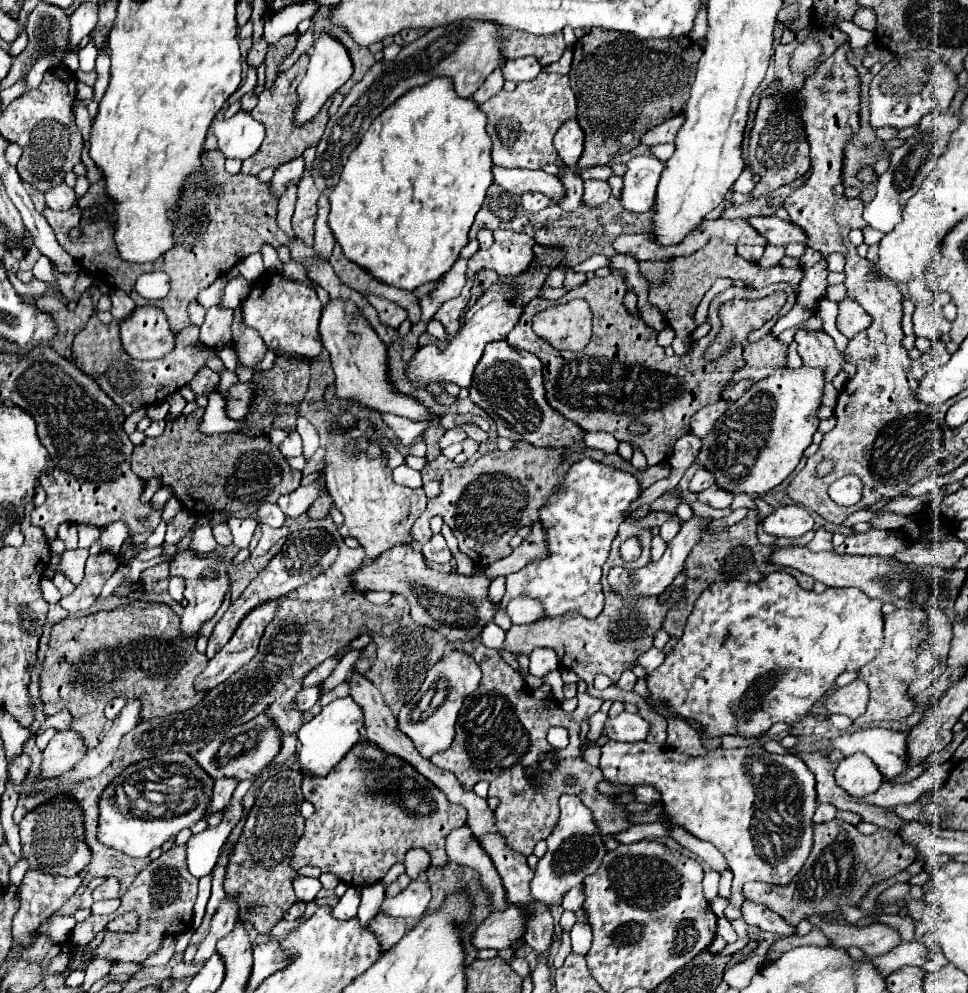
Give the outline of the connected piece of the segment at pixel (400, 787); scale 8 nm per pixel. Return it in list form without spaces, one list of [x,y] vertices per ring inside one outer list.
[[[359,742],[359,744],[333,768],[333,772],[329,772],[329,776],[317,778],[317,780],[313,780],[311,776],[305,778],[305,782],[303,782],[303,796],[305,796],[305,800],[309,800],[309,802],[315,806],[315,812],[305,820],[305,832],[303,832],[303,836],[299,838],[297,846],[295,846],[295,852],[293,852],[293,856],[291,856],[291,866],[293,866],[295,870],[299,870],[301,866],[307,866],[307,864],[317,866],[317,868],[321,868],[321,872],[331,872],[331,874],[335,874],[339,880],[343,880],[345,884],[355,886],[355,888],[365,888],[365,886],[371,886],[371,884],[379,882],[379,880],[389,872],[389,868],[391,868],[393,864],[405,860],[405,854],[407,854],[407,850],[411,850],[411,848],[425,848],[425,850],[429,852],[429,856],[431,856],[431,866],[445,866],[445,864],[449,862],[449,858],[447,858],[447,854],[445,854],[445,838],[447,838],[447,834],[449,834],[453,828],[461,828],[461,826],[467,822],[467,812],[465,812],[465,808],[451,804],[451,802],[445,798],[445,794],[443,794],[437,786],[433,786],[429,780],[425,780],[425,776],[421,776],[417,770],[413,770],[407,762],[403,762],[401,758],[395,758],[395,756],[389,756],[389,754],[377,750],[377,746],[373,746],[373,744],[369,744],[369,742],[363,742],[363,744]]]

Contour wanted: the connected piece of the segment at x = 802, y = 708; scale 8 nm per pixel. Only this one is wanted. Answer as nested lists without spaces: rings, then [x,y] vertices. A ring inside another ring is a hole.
[[[773,572],[773,574],[765,576],[761,582],[755,582],[755,584],[747,584],[747,582],[741,582],[741,580],[711,584],[699,596],[699,600],[697,600],[697,604],[695,604],[695,608],[693,608],[693,612],[691,612],[691,616],[685,624],[683,636],[677,640],[673,650],[667,652],[665,662],[647,676],[647,690],[649,690],[647,702],[663,718],[677,718],[679,716],[679,718],[695,720],[705,730],[705,738],[721,738],[725,734],[739,734],[739,736],[745,736],[745,738],[757,738],[757,736],[765,734],[777,722],[785,722],[785,724],[799,722],[801,718],[811,714],[811,708],[815,706],[815,702],[819,702],[823,698],[823,694],[835,684],[839,674],[843,674],[847,670],[859,670],[861,666],[865,666],[867,662],[871,662],[879,654],[881,644],[883,644],[881,606],[883,606],[883,602],[873,600],[873,598],[865,596],[863,592],[857,592],[855,588],[839,588],[839,590],[837,588],[827,588],[823,594],[807,592],[787,572]]]

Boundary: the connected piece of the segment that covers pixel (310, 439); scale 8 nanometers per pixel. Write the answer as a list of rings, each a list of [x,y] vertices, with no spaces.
[[[299,415],[297,419],[297,428],[302,442],[303,442],[303,456],[305,460],[310,461],[317,449],[319,448],[319,435],[315,427],[305,419],[302,415]]]

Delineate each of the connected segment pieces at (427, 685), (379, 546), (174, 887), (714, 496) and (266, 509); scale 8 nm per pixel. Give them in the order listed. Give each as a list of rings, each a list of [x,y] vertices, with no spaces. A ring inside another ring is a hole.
[[[449,650],[427,672],[427,678],[421,684],[419,692],[399,710],[397,728],[413,740],[417,752],[423,758],[431,758],[433,754],[443,752],[451,746],[451,742],[455,738],[455,722],[457,722],[457,714],[461,710],[463,698],[469,696],[469,692],[475,692],[479,678],[481,678],[481,670],[477,668],[477,664],[471,656],[465,656],[465,652]]]
[[[335,434],[325,446],[323,474],[327,480],[327,490],[333,496],[337,510],[345,516],[345,524],[338,529],[341,538],[357,538],[369,558],[379,556],[395,544],[415,544],[409,536],[409,528],[425,510],[427,496],[423,488],[411,490],[395,484],[383,456],[373,460],[365,454],[365,450],[351,450],[349,444],[349,438]]]
[[[171,846],[167,848],[157,860],[153,860],[127,888],[127,892],[121,896],[121,906],[109,914],[109,916],[89,916],[83,922],[77,922],[69,942],[73,948],[87,946],[97,932],[104,931],[103,942],[93,950],[93,958],[105,958],[109,962],[145,962],[151,952],[157,952],[161,948],[161,942],[167,936],[179,936],[189,930],[193,920],[193,904],[197,898],[197,878],[189,874],[187,862],[185,862],[185,846]],[[137,910],[139,912],[139,928],[133,934],[111,934],[106,930],[106,925],[123,912]]]
[[[713,484],[713,488],[707,488],[705,492],[697,494],[699,502],[709,504],[711,508],[729,508],[733,502],[733,494],[731,492],[721,492],[721,488],[717,488]]]
[[[263,504],[261,512],[259,512],[259,520],[273,528],[285,526],[285,514],[281,512],[281,508],[277,504]]]

